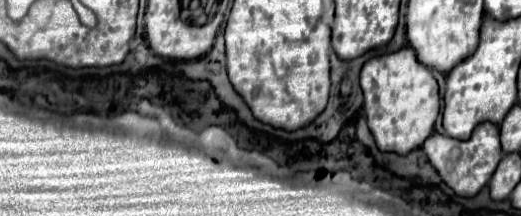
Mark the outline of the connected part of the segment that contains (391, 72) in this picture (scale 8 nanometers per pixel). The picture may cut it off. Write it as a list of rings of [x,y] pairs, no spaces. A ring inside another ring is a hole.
[[[413,47],[369,59],[361,69],[361,89],[365,95],[365,117],[381,151],[407,155],[431,135],[441,105],[439,87],[431,69],[417,59]]]

